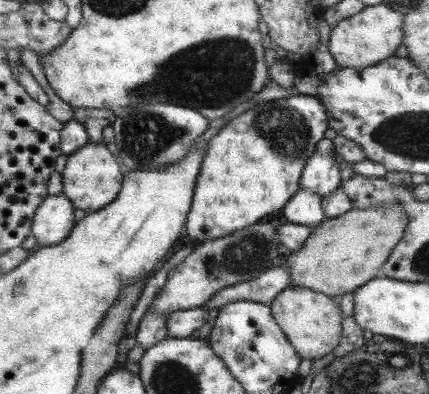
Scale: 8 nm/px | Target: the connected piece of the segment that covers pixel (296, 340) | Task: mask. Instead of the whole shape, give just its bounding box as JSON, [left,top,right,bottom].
[269,286,342,363]

